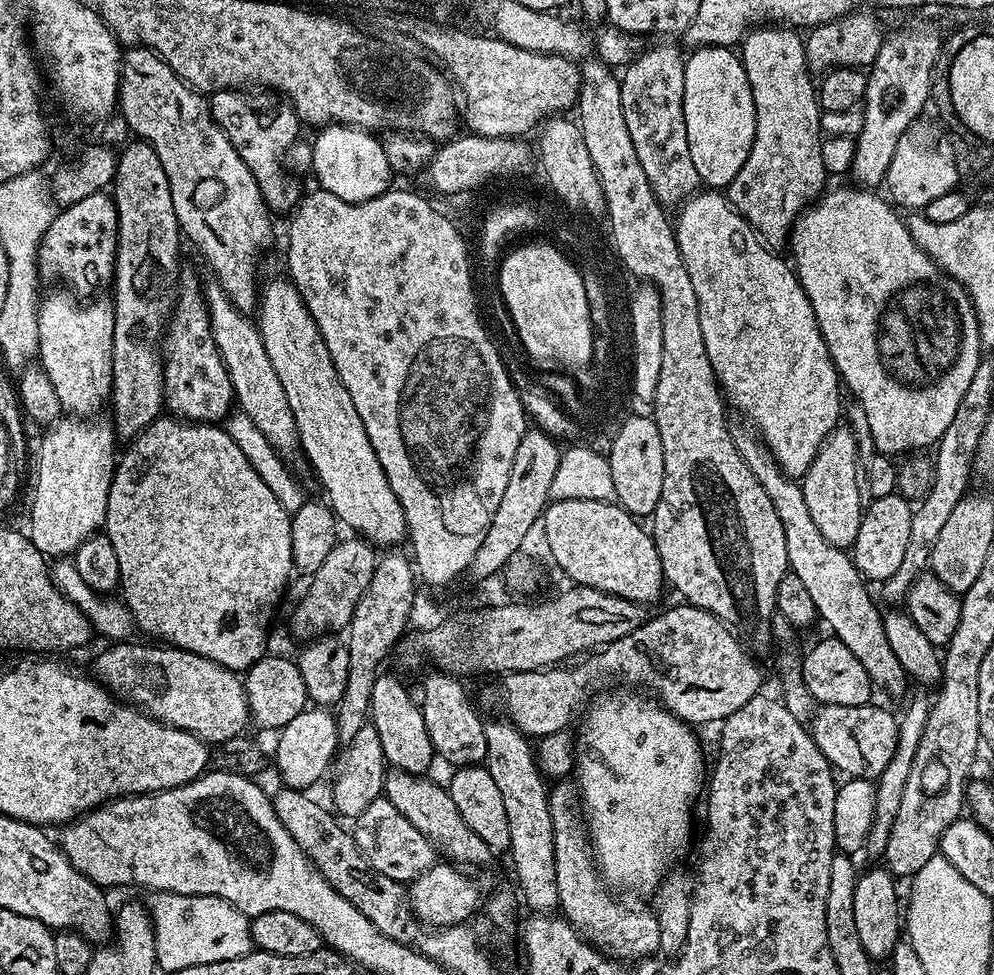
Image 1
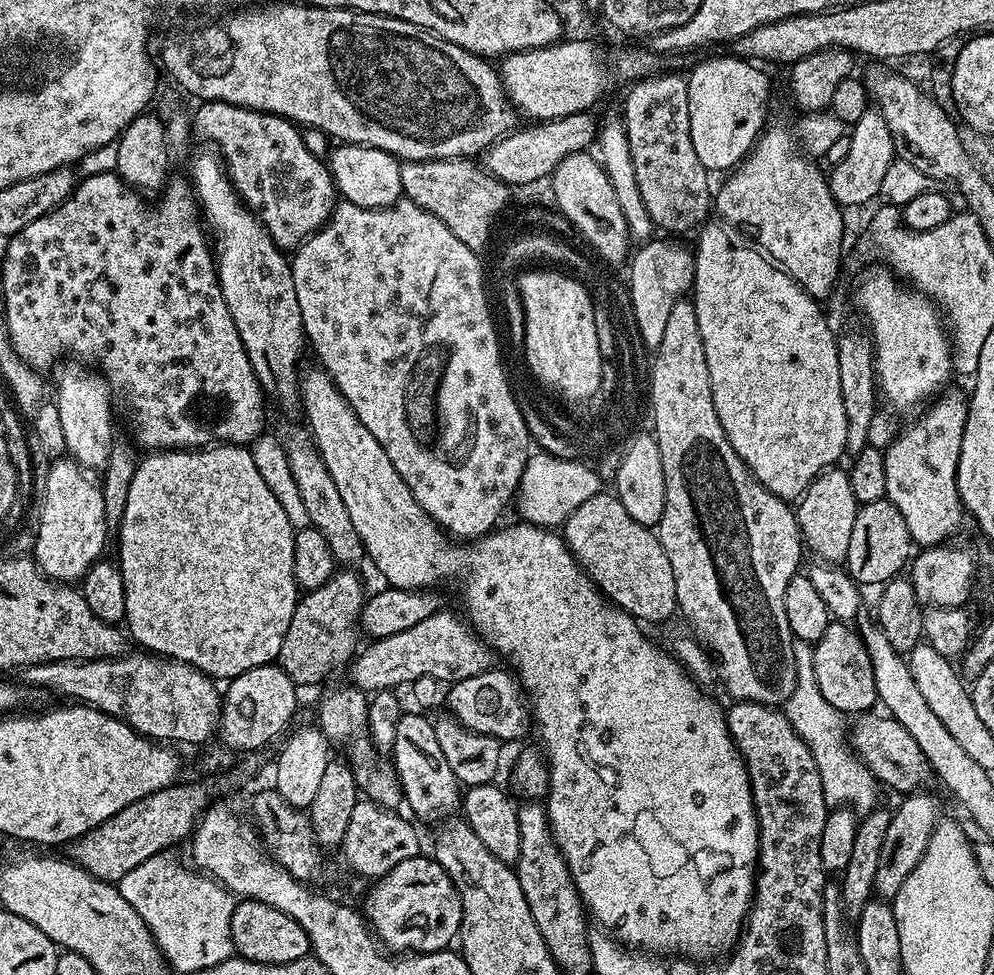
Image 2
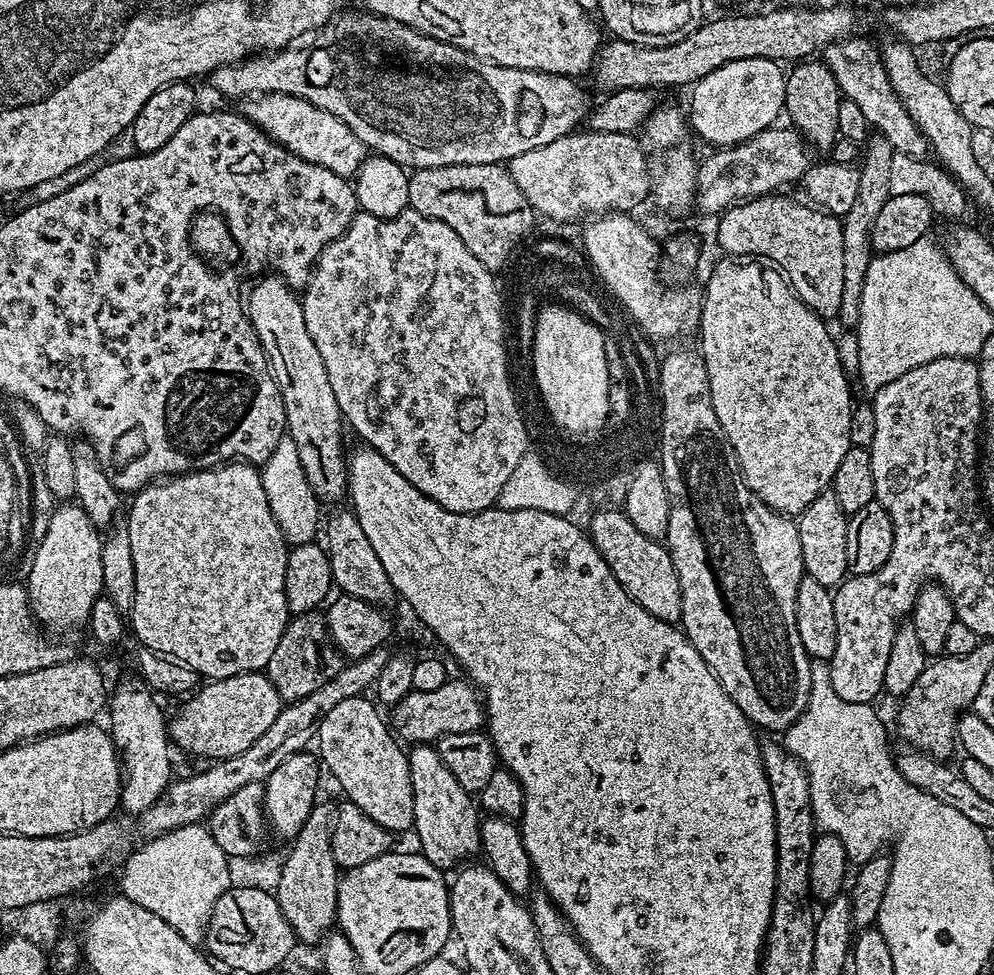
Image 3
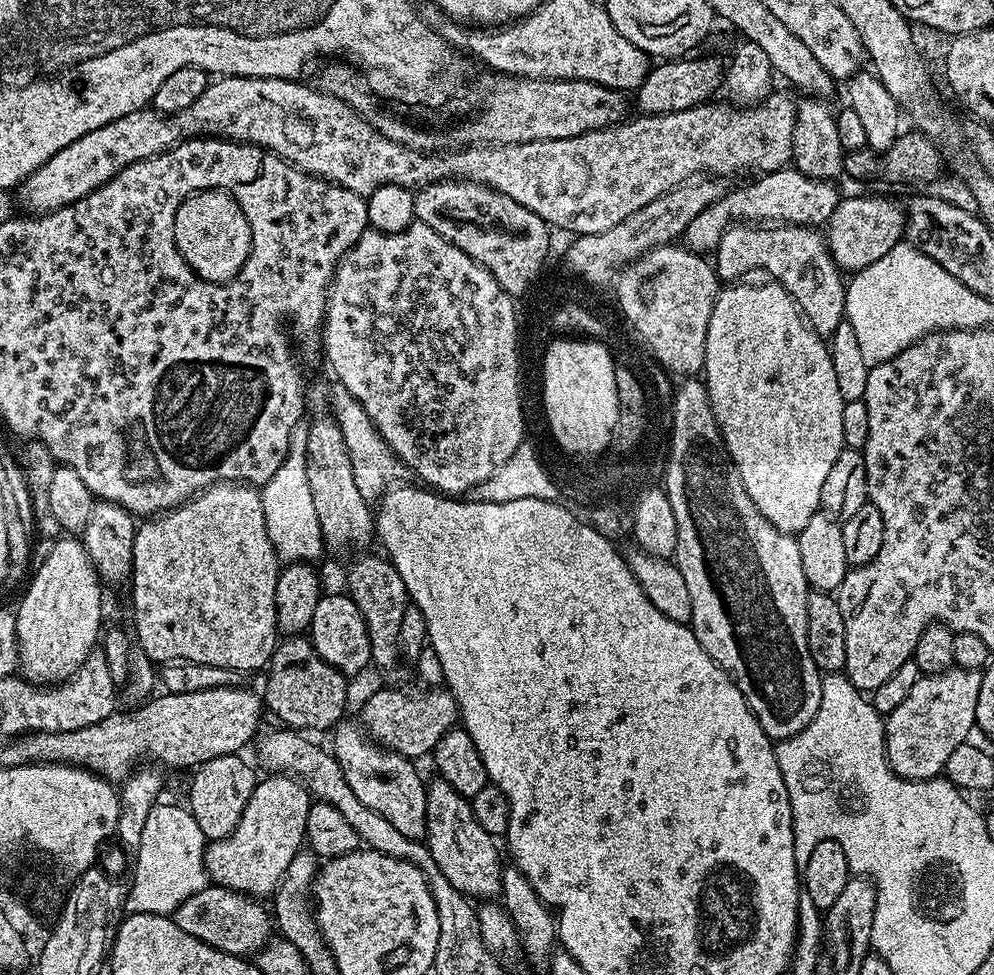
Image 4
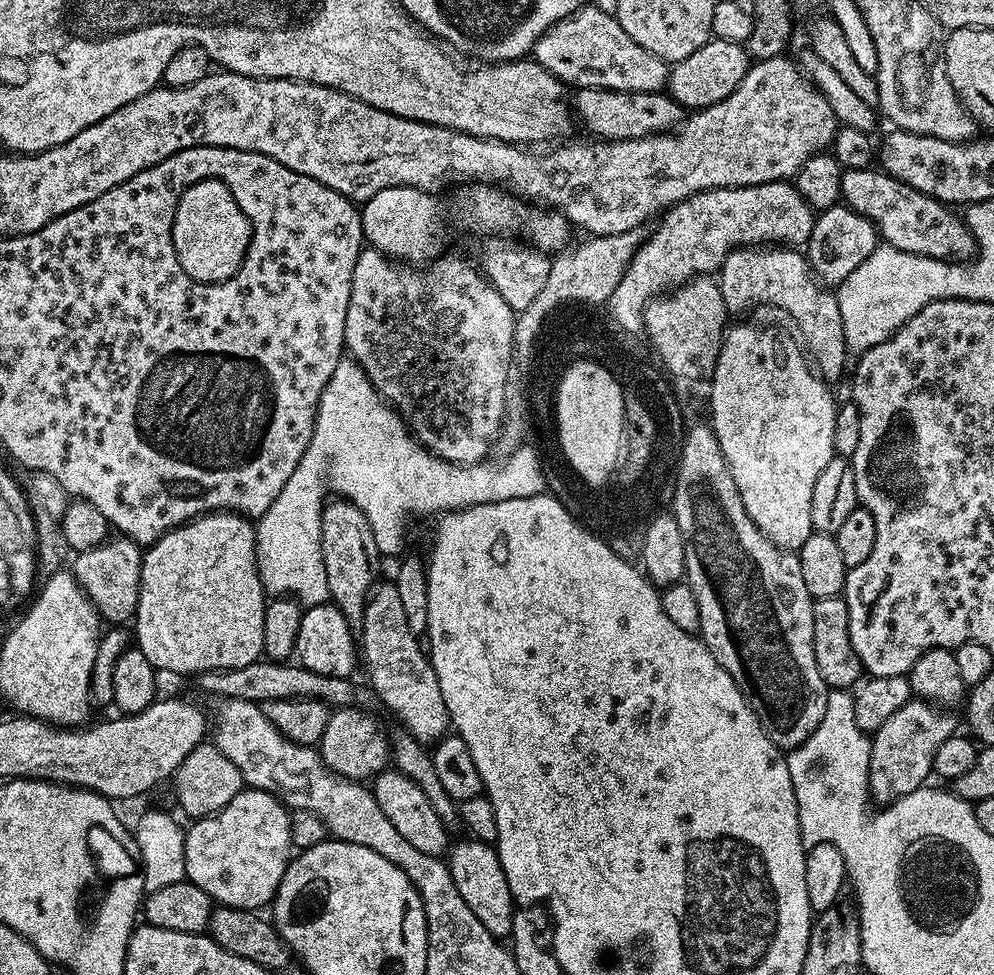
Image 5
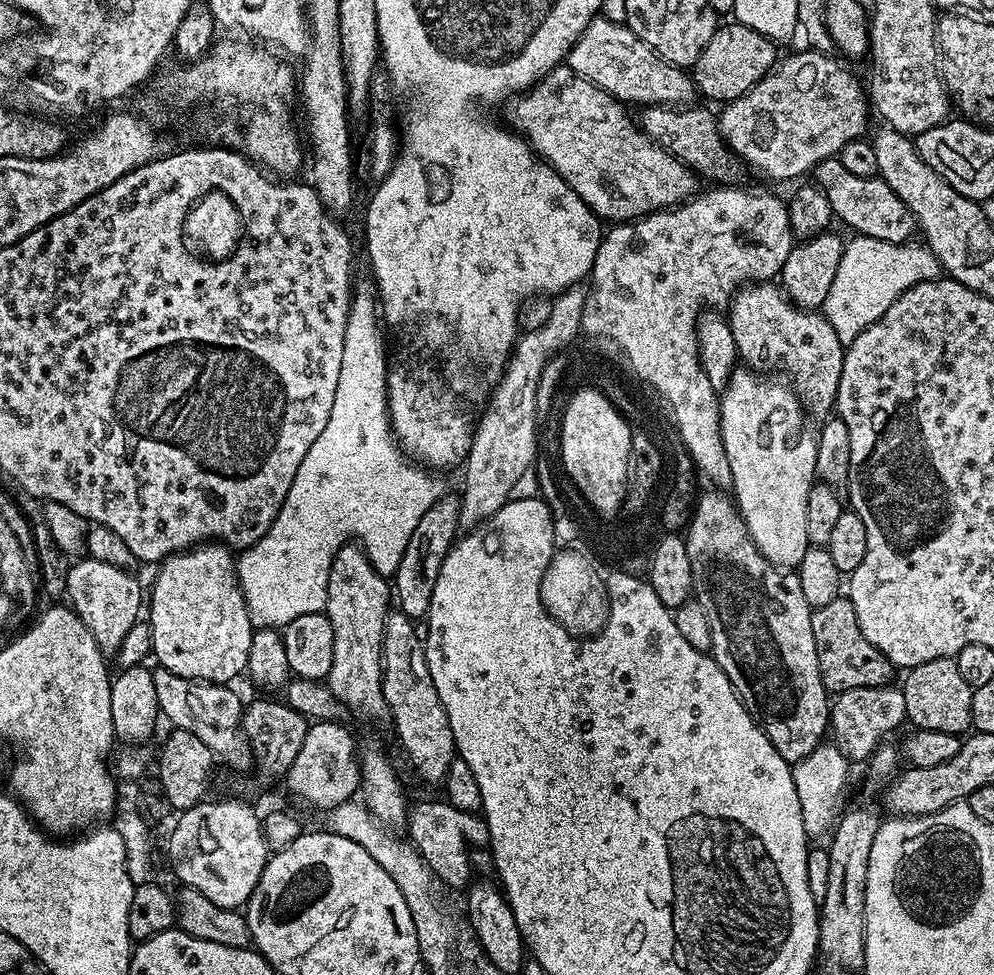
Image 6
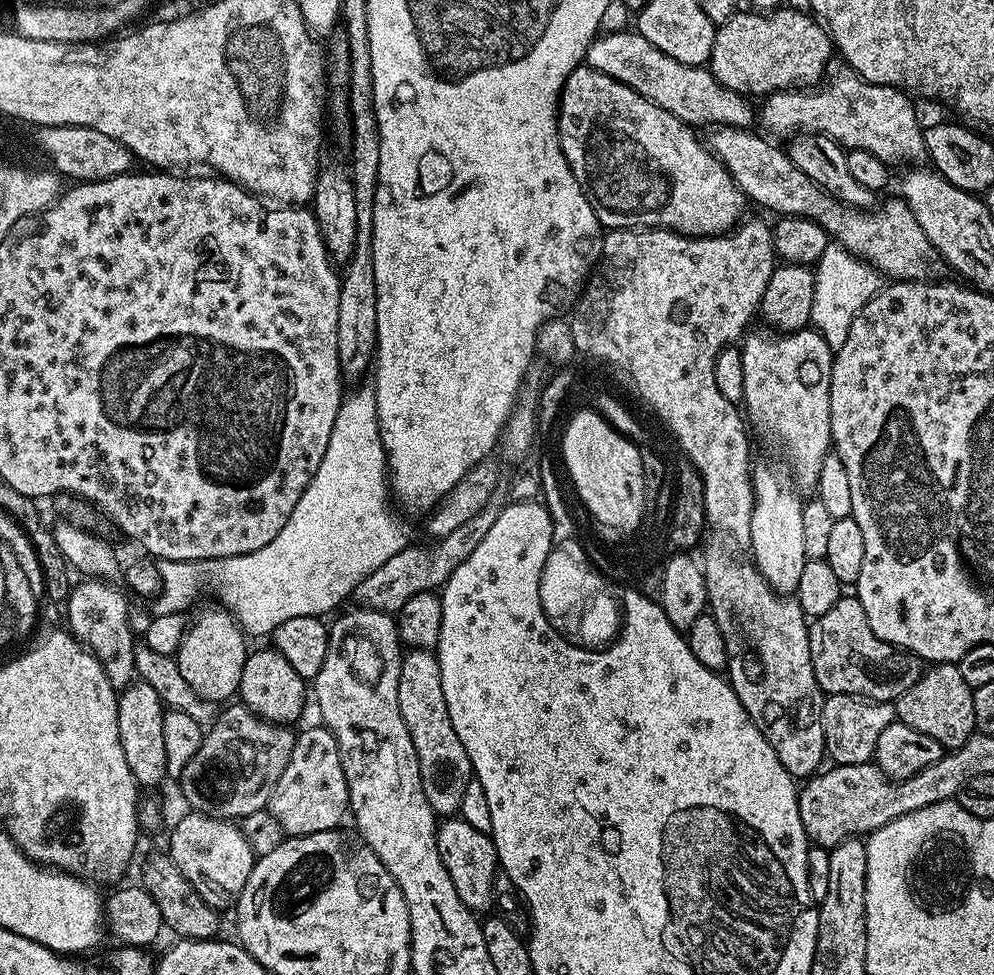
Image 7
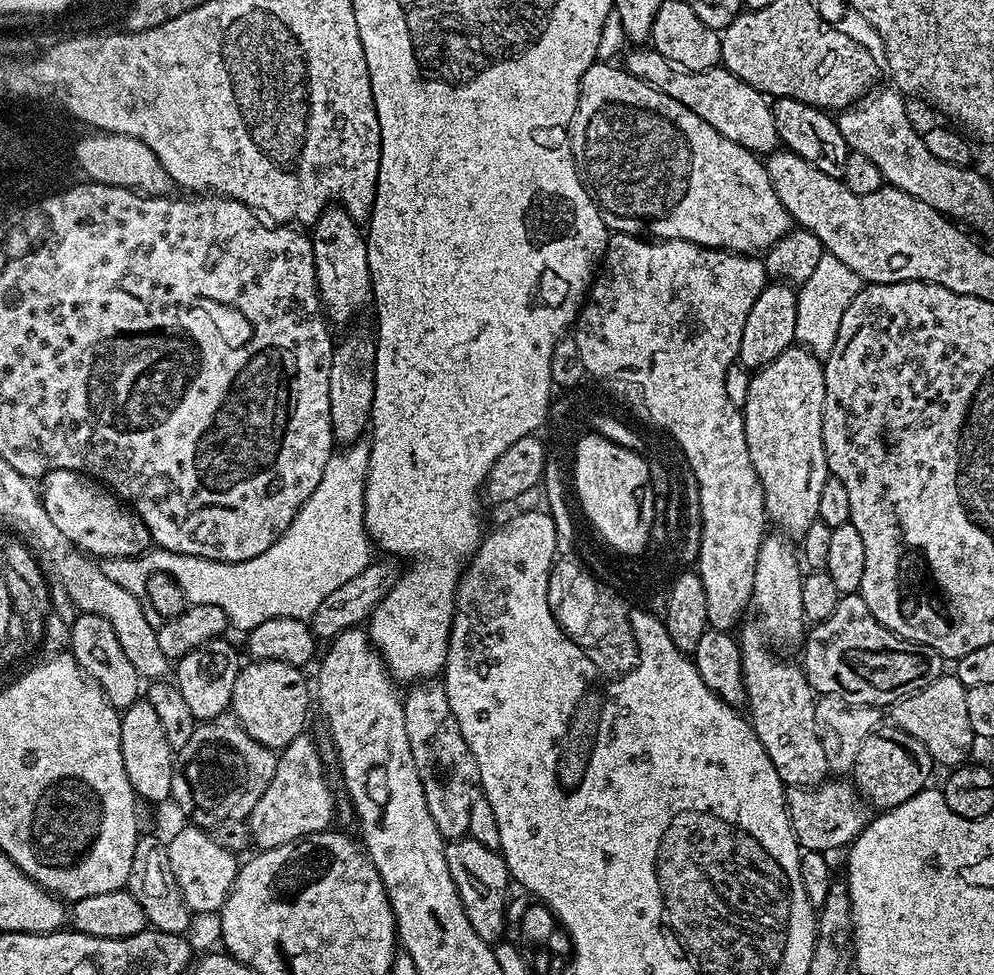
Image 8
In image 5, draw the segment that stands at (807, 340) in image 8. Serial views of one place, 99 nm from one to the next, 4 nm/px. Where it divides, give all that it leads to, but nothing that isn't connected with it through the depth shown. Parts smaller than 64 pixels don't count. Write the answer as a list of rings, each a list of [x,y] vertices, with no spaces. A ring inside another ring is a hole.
[[[878,246],[838,285],[836,301],[842,310],[844,340],[853,353],[868,352],[874,346],[886,342],[918,310],[935,300],[964,300],[964,284],[972,280],[970,270],[960,262],[935,260],[918,254],[903,252],[897,248]]]

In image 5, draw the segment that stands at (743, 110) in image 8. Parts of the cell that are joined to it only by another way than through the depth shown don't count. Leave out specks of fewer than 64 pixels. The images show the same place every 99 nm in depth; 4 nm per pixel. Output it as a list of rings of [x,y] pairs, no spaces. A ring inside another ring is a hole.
[[[595,6],[579,8],[538,38],[534,59],[565,86],[609,88],[615,92],[659,92],[667,85],[669,65],[644,49],[616,21],[615,15]]]

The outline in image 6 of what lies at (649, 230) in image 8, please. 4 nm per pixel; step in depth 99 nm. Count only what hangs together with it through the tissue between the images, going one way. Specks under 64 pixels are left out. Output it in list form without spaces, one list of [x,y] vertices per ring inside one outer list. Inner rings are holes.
[[[557,66],[549,70],[516,102],[515,127],[519,135],[605,221],[631,222],[648,215],[649,212],[673,207],[689,199],[697,191],[697,177],[687,164],[655,144],[641,130],[639,123],[633,117],[632,120],[628,117],[629,109],[621,101],[614,99],[606,90],[586,82],[586,78],[582,78],[567,66]]]

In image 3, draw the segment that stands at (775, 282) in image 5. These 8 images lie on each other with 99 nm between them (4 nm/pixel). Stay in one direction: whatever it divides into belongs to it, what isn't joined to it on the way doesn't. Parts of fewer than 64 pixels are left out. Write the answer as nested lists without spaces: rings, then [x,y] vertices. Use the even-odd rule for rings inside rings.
[[[769,194],[760,196],[757,200],[745,200],[742,204],[735,204],[733,208],[727,209],[719,217],[720,225],[716,228],[716,240],[720,243],[720,248],[724,251],[723,255],[728,258],[759,258],[761,261],[767,262],[769,265],[775,266],[786,277],[788,285],[791,286],[793,292],[796,293],[798,299],[812,311],[818,313],[821,318],[836,318],[839,314],[839,307],[842,301],[843,288],[843,264],[842,264],[842,244],[843,244],[843,226],[837,217],[831,212],[825,212],[819,207],[813,206],[811,203],[803,202],[799,204],[796,200],[791,200],[788,196],[780,196],[784,194]]]

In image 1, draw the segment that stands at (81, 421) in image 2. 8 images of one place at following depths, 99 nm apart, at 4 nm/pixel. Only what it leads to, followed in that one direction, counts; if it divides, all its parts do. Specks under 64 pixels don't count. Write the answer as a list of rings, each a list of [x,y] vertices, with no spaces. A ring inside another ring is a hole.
[[[71,291],[52,292],[41,299],[38,314],[38,364],[46,370],[54,390],[58,393],[58,402],[65,413],[76,418],[92,418],[100,407],[109,403],[112,394],[112,355],[114,354],[115,314],[113,305],[79,304]]]

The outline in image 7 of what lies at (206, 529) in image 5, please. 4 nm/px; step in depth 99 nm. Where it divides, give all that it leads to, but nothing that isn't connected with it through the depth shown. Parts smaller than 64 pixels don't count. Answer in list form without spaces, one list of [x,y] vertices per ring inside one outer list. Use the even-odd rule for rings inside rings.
[[[219,606],[208,608],[196,621],[187,625],[180,649],[175,654],[182,678],[198,693],[201,700],[228,702],[239,693],[242,666],[246,655],[245,633],[228,612]]]

